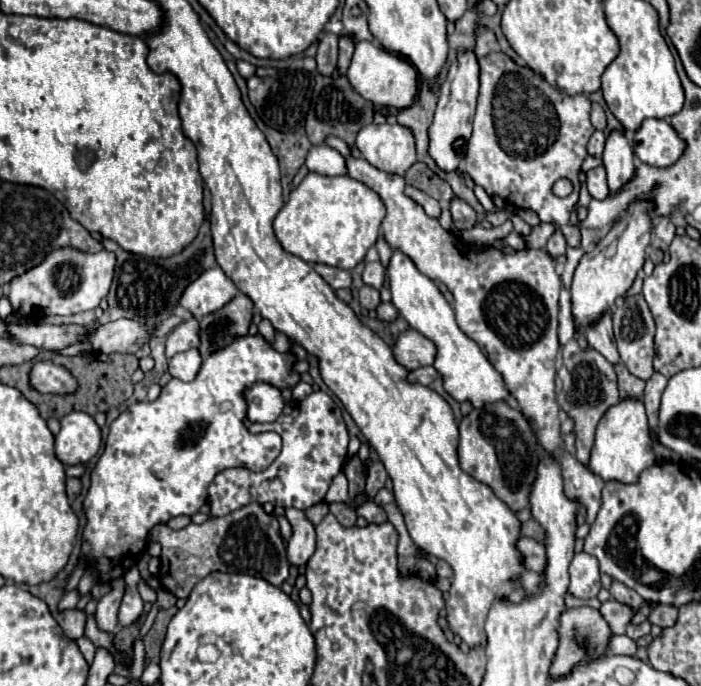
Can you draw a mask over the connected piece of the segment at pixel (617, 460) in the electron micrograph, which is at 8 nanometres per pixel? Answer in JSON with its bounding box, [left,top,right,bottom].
[589,398,655,484]

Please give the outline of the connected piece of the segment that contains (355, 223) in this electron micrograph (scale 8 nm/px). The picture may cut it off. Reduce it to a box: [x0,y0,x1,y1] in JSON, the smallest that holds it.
[273,172,385,270]

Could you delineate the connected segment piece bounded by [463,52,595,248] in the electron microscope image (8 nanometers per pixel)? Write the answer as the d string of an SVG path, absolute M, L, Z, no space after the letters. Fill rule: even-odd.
M491 52L483 58L479 58L481 66L481 88L477 98L477 114L473 120L473 136L467 146L467 156L463 164L463 172L471 176L471 180L485 188L489 196L501 196L505 202L513 204L521 210L533 210L541 218L541 222L549 222L557 228L561 228L565 240L569 246L579 246L581 234L577 226L569 222L571 210L575 210L579 202L579 172L581 164L587 156L587 142L591 134L595 132L593 124L589 122L589 110L591 102L587 96L569 96L557 88L553 88L549 82L539 78L531 68L515 64L507 54L503 52ZM559 178L569 178L575 186L571 196L559 198L553 194L553 184Z

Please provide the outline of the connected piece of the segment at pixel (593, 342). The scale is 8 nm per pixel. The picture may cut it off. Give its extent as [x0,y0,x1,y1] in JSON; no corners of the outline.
[585,316,619,364]

